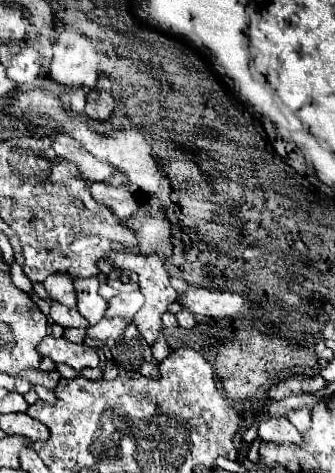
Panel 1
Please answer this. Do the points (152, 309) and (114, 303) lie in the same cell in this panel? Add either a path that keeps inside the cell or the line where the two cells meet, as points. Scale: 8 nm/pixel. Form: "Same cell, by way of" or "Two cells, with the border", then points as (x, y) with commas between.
Two cells, with the border (131, 322), (132, 319), (135, 317), (135, 314), (143, 307), (144, 304), (144, 296), (143, 294), (141, 294), (140, 290)

